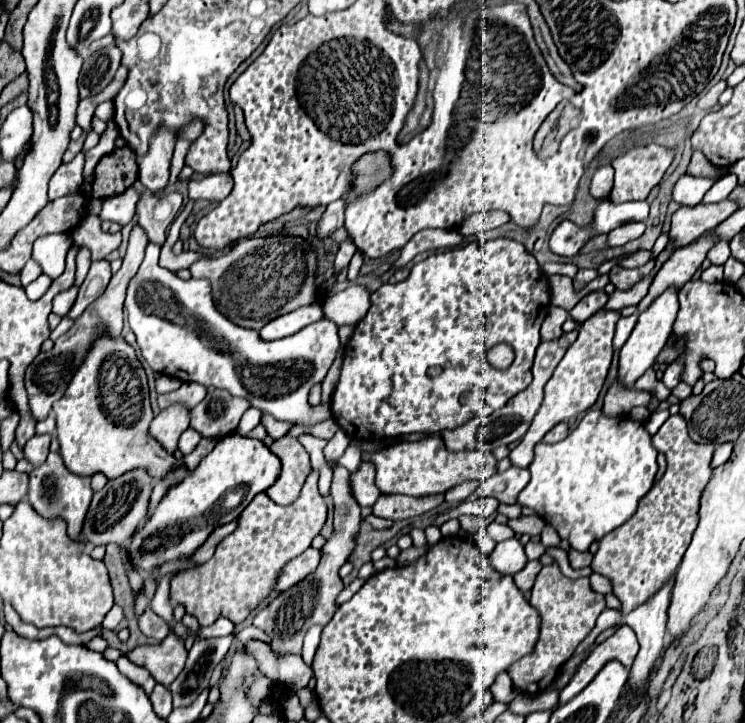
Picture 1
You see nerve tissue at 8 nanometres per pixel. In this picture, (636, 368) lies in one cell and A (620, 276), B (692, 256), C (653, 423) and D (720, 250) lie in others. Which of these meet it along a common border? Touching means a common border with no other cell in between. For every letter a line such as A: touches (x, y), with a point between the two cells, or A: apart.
A: apart
B: touches (657, 296)
C: apart
D: apart

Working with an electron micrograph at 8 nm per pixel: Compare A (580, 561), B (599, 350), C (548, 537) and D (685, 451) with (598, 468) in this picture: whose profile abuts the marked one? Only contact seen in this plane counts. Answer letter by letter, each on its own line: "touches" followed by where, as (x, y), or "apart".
A: touches (578, 550)
B: touches (533, 453)
C: touches (555, 530)
D: touches (630, 517)

